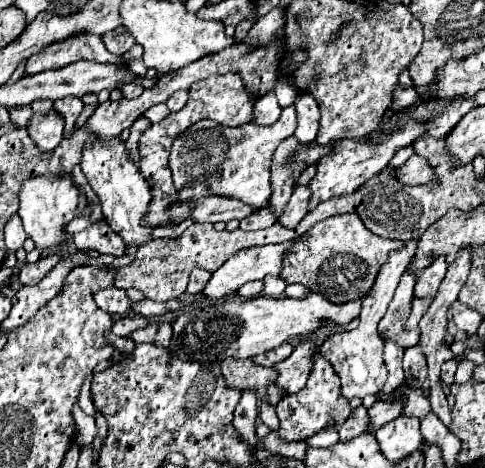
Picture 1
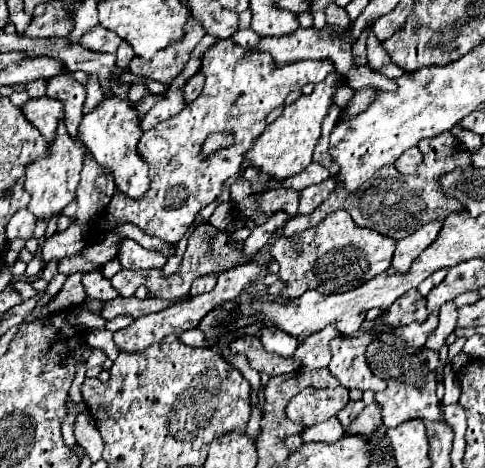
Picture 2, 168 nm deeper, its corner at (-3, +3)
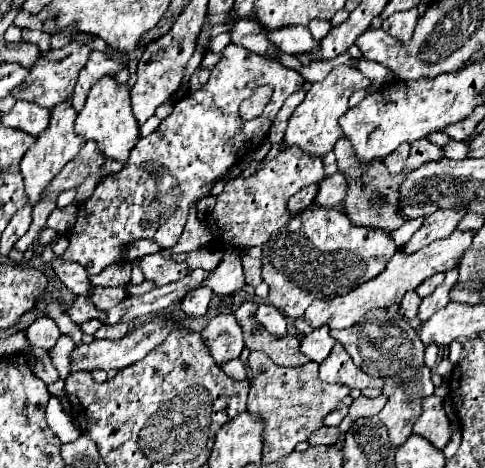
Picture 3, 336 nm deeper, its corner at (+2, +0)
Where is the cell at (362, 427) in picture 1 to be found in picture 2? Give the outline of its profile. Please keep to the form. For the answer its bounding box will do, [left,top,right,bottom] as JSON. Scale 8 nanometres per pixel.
[337,401,365,427]

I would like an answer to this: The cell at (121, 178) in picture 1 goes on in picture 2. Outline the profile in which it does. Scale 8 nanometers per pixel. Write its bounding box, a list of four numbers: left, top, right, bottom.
[79,95,149,199]

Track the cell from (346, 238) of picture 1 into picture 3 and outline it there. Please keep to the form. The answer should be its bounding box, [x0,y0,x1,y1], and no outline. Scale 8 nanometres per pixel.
[262,208,396,318]

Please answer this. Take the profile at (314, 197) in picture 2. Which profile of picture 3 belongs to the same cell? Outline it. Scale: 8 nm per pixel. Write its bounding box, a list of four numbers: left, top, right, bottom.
[314,172,348,208]

